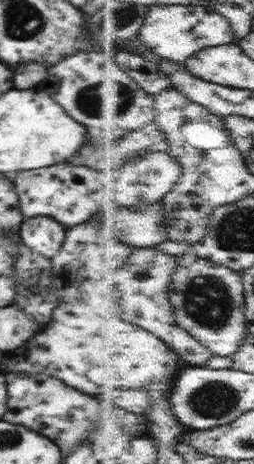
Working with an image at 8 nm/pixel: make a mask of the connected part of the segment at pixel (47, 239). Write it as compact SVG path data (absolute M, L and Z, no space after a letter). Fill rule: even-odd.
M48 216L24 218L19 228L23 242L35 252L51 258L60 251L65 240L66 227Z

